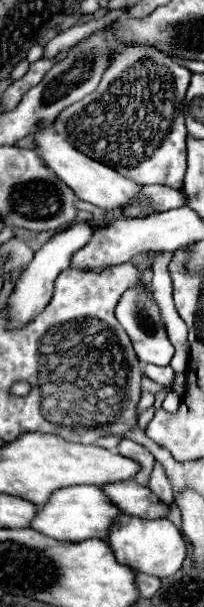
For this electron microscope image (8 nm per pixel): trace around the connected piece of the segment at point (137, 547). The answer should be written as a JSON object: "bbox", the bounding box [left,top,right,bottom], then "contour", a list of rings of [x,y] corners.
{"bbox":[108,515,186,577],"contour":[[[120,515],[118,521],[112,525],[108,543],[114,549],[114,555],[120,563],[132,567],[134,571],[156,575],[156,577],[170,577],[182,567],[186,559],[184,535],[168,519],[150,521],[150,519],[140,519],[132,515]]]}

